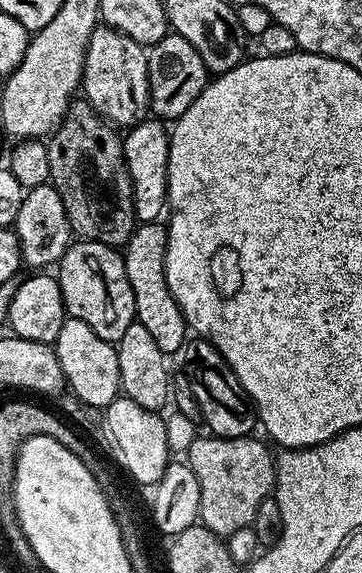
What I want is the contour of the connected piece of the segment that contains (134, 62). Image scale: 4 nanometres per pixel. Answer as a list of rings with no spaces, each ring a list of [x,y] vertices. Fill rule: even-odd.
[[[100,25],[89,37],[81,84],[85,102],[100,117],[119,129],[130,129],[149,115],[151,94],[147,76],[147,51],[137,41],[125,37],[120,31]]]

